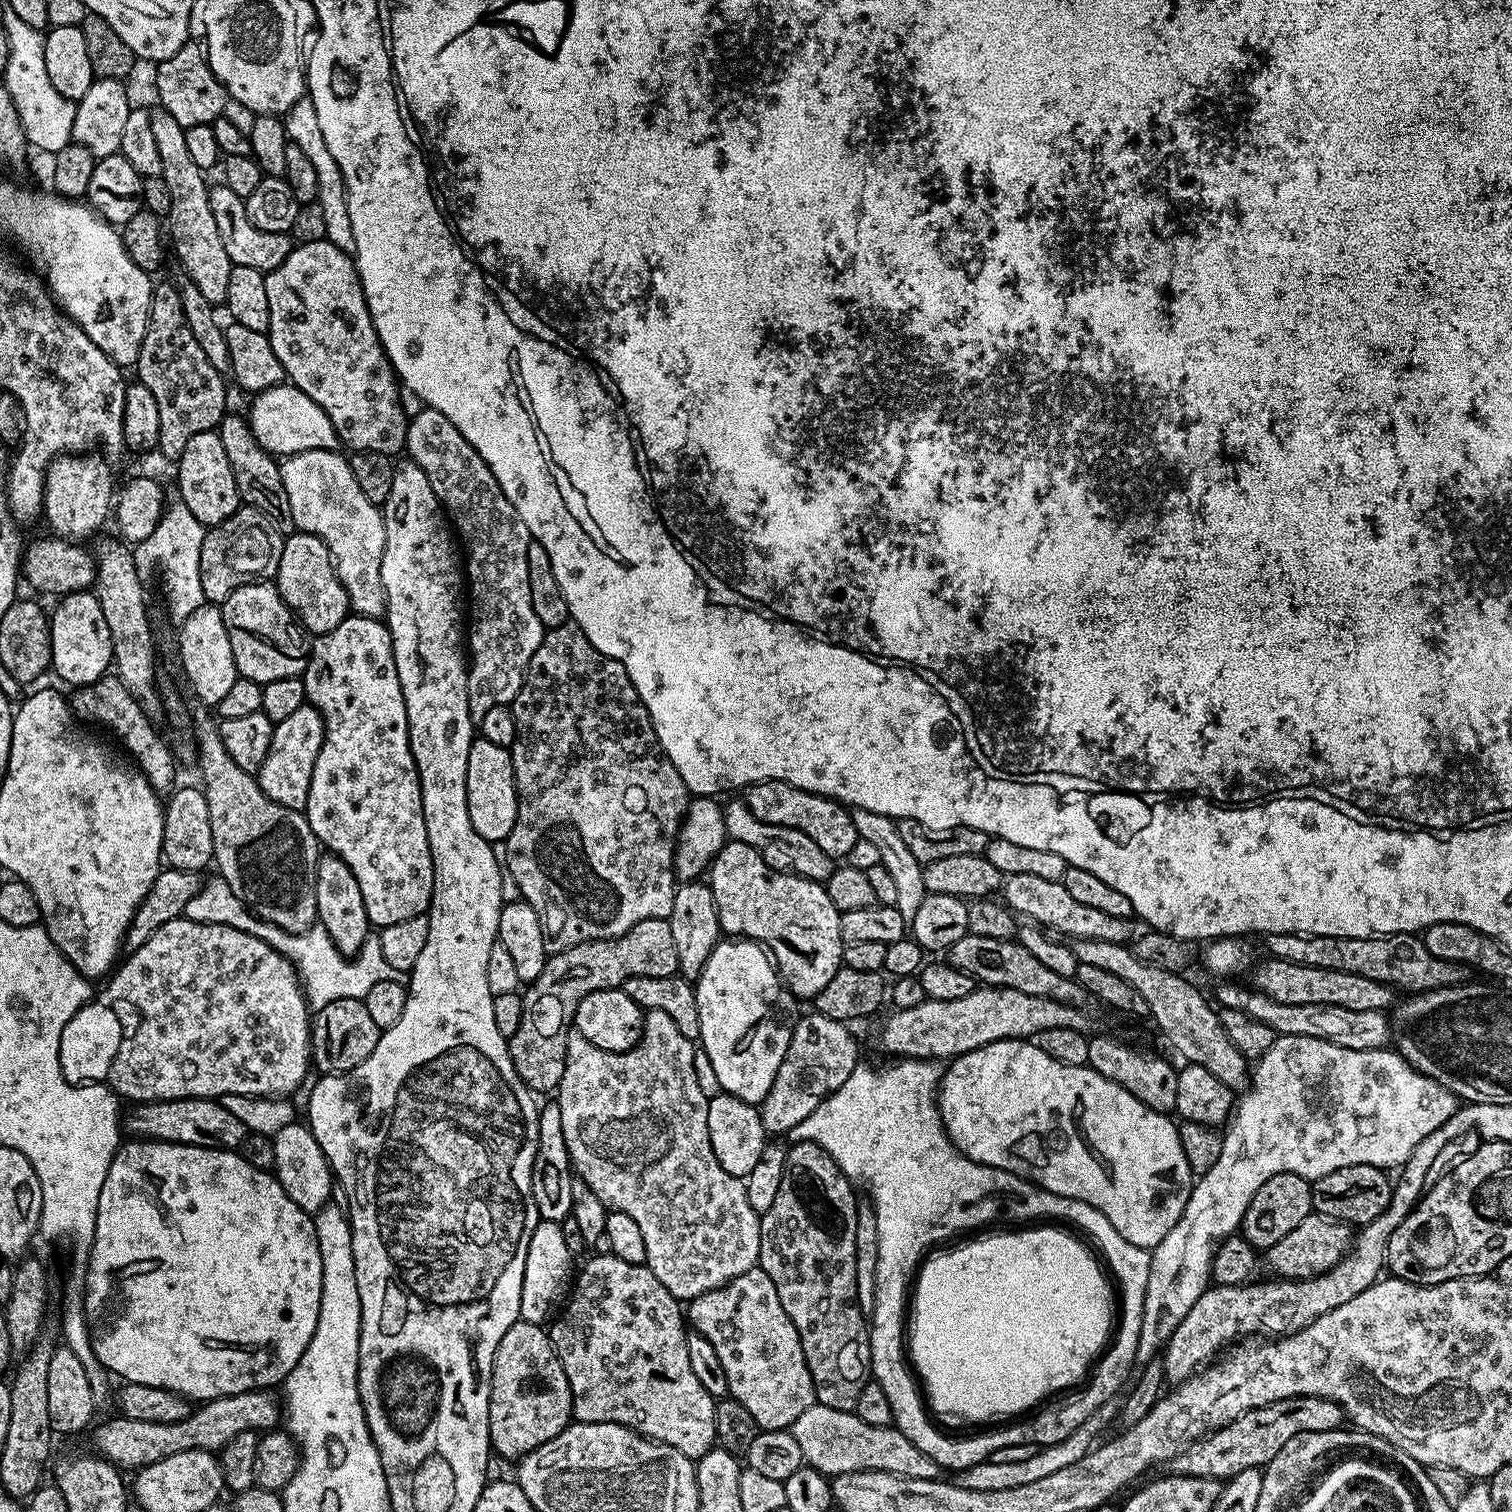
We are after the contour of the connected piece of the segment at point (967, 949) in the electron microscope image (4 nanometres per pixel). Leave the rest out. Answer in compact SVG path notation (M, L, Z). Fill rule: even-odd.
M968 933L947 951L946 960L955 969L970 974L987 987L1016 989L1024 994L1032 994L1034 997L1050 997L1054 1001L1083 1008L1087 1007L1092 1000L1089 992L1073 977L1060 975L1054 970L1047 969L1034 954L1031 954L1030 950L1015 939L985 938Z

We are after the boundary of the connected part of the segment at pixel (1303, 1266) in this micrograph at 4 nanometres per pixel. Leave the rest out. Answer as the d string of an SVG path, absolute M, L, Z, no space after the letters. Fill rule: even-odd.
M1313 1214L1302 1218L1290 1234L1278 1238L1274 1246L1270 1246L1262 1256L1262 1260L1268 1263L1268 1268L1277 1277L1286 1280L1308 1280L1312 1276L1320 1276L1333 1268L1345 1252L1354 1243L1354 1232L1343 1220L1335 1220L1329 1216Z

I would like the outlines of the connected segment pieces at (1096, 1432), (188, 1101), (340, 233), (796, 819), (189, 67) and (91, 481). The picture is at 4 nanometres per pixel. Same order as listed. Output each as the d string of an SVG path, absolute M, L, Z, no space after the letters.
M1115 1399L1107 1400L1101 1408L1094 1410L1094 1414L1090 1414L1090 1418L1086 1418L1086 1422L1082 1422L1082 1426L1078 1426L1078 1430L1074 1430L1074 1434L1070 1434L1070 1438L1062 1438L1062 1442L1057 1444L1045 1444L1037 1447L1034 1458L1025 1458L1022 1462L984 1460L981 1464L963 1469L959 1473L958 1482L966 1490L1014 1490L1014 1486L1026 1486L1029 1482L1038 1482L1038 1478L1046 1478L1049 1474L1055 1474L1056 1471L1062 1470L1065 1466L1074 1466L1074 1462L1078 1462L1078 1458L1082 1458L1087 1452L1092 1451L1094 1445L1101 1439L1100 1431L1111 1420L1113 1423L1117 1416L1117 1401Z
M178 1098L136 1102L123 1113L122 1128L129 1137L164 1140L167 1144L193 1144L203 1148L236 1150L250 1134L242 1122L216 1098Z
M305 95L289 112L282 117L284 129L289 141L294 146L299 146L310 158L314 171L318 174L318 194L316 204L320 208L320 216L324 219L323 235L334 246L338 246L344 252L355 253L354 226L350 226L350 206L348 205L348 191L342 178L342 170L338 170L338 162L334 162L334 154L326 146L326 138L322 138L322 129L318 127L318 110L314 110L314 102L311 96Z
M763 780L761 784L749 784L742 799L758 822L802 830L802 834L814 838L814 842L834 858L847 857L850 846L854 846L858 838L851 811L829 796L819 796L781 780Z
M199 43L183 44L170 58L159 61L156 68L156 96L159 107L165 108L185 129L199 124L213 124L224 115L230 99L224 83L212 72L205 49Z
M65 454L56 457L44 475L43 519L53 528L55 535L69 542L84 542L87 536L95 537L101 531L104 519L109 519L114 504L112 472L105 457L96 454Z

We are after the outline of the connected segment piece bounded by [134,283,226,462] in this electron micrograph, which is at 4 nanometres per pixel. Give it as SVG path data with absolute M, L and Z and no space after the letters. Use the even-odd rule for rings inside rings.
M157 283L153 287L146 334L136 355L134 371L140 375L137 376L139 383L144 384L146 390L154 394L154 402L158 402L162 425L158 452L169 462L179 460L194 434L213 431L226 415L225 377L210 366L210 358L206 358L202 346L194 339L190 322L186 322L186 310L182 308L182 294L175 283Z

